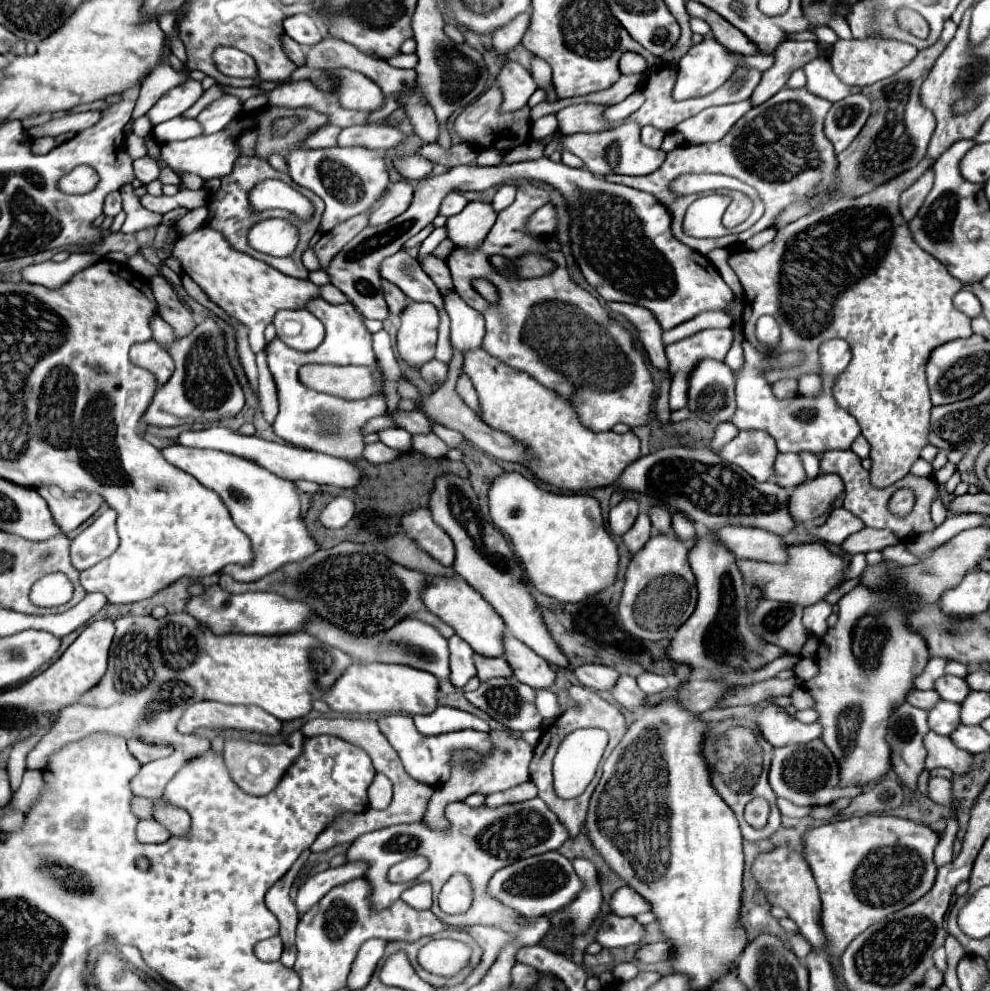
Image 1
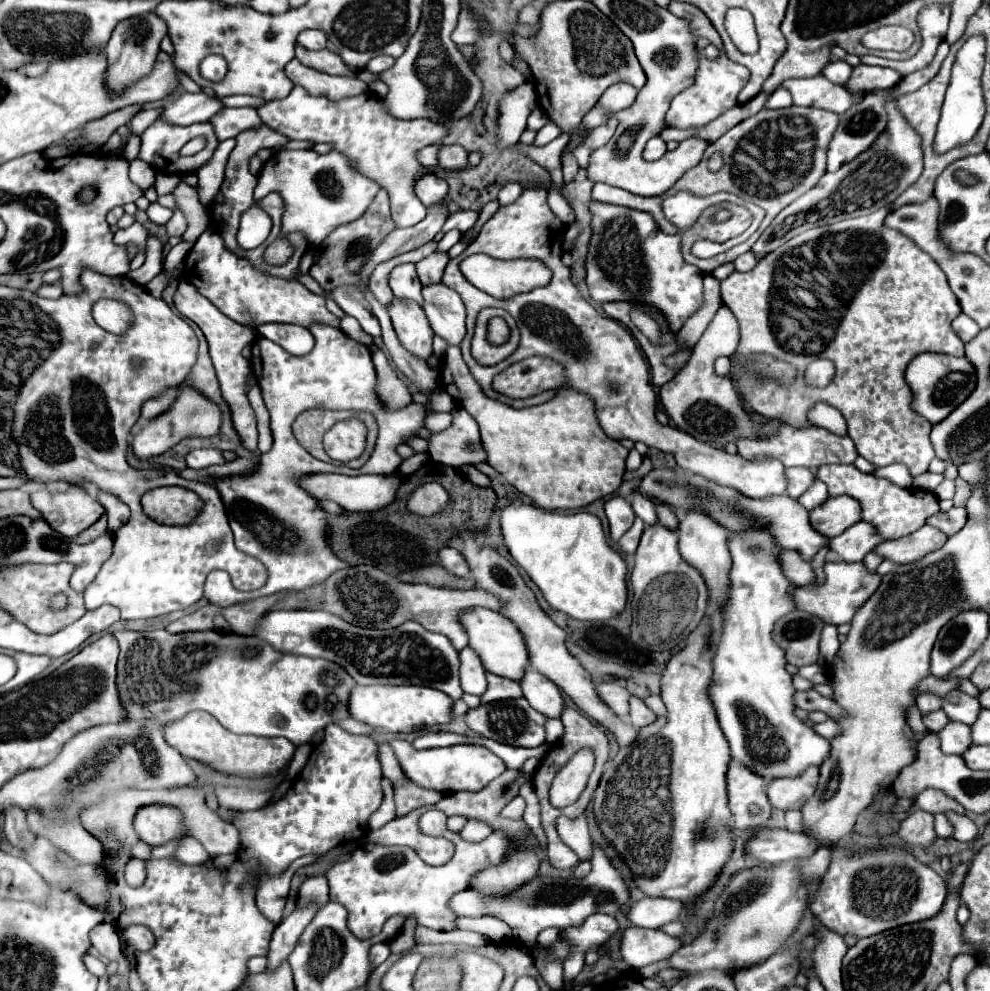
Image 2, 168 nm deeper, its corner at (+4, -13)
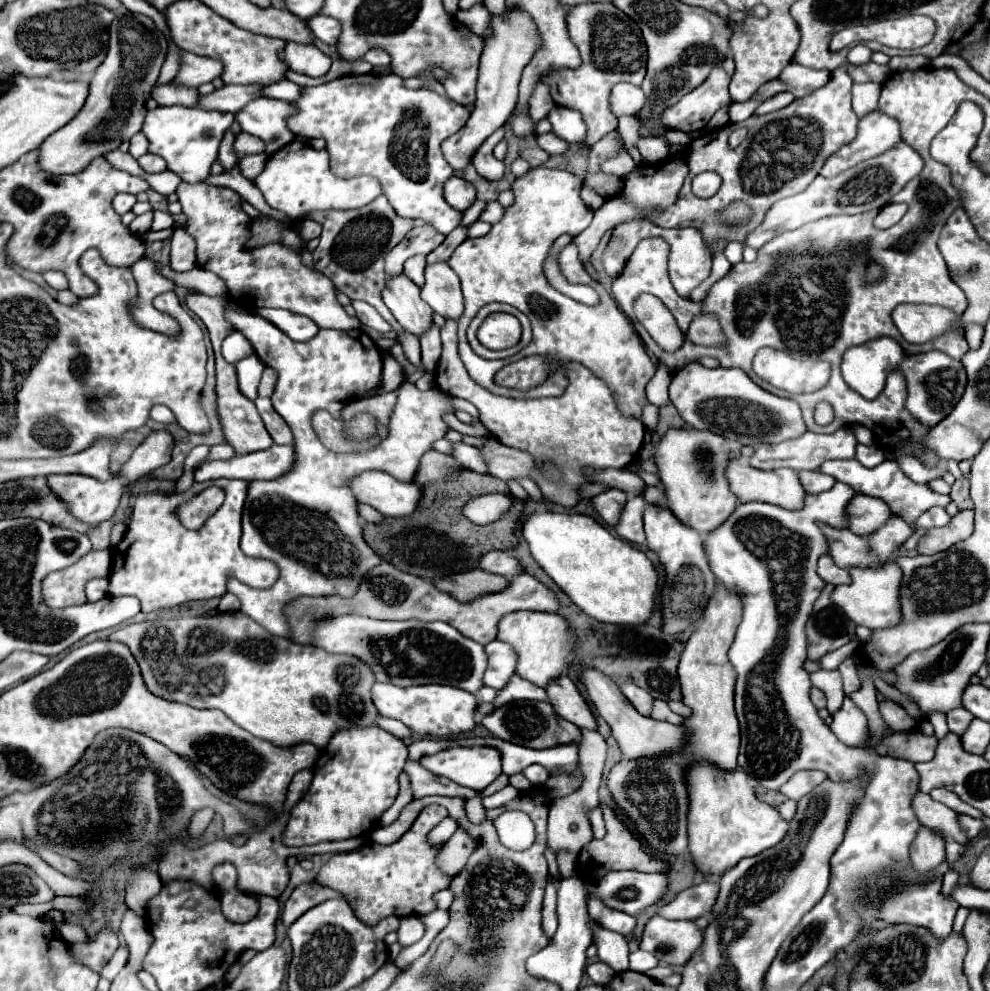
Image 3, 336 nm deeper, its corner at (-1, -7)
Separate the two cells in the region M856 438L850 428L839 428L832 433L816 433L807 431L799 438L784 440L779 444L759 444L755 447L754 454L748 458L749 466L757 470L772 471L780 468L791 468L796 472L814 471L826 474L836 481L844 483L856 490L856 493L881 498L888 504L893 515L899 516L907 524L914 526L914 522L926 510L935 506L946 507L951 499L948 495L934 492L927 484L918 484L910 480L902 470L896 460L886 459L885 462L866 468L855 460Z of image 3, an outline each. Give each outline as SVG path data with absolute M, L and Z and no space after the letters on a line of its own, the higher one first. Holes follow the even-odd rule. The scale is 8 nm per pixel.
M839 428L832 433L816 433L807 431L799 438L784 440L779 444L759 444L755 447L754 454L748 458L749 466L757 470L772 471L780 468L791 468L796 472L819 470L821 464L828 460L852 459L856 453L856 438L850 428Z
M837 459L824 461L819 468L819 472L826 474L836 481L844 483L844 485L850 486L856 490L856 493L873 496L875 498L881 498L888 504L893 515L899 516L907 524L914 526L914 522L921 516L926 510L929 510L935 506L946 507L950 504L951 499L948 495L942 495L934 492L927 484L918 484L913 480L910 480L902 470L896 460L886 459L885 462L874 466L874 468L866 468L855 460L852 459Z

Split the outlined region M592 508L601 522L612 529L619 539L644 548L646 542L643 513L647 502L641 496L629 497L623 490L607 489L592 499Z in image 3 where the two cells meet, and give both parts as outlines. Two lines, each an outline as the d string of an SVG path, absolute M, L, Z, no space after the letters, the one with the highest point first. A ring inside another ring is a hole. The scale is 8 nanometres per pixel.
M607 489L601 494L596 494L590 502L592 508L598 513L601 522L604 523L607 528L612 529L619 519L620 511L624 508L625 502L629 499L629 494L626 494L623 490L619 489Z
M641 496L629 497L620 511L619 519L612 528L613 533L619 539L644 548L646 536L643 527L643 513L646 506L647 502Z

